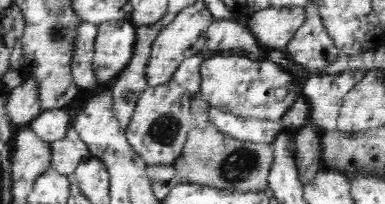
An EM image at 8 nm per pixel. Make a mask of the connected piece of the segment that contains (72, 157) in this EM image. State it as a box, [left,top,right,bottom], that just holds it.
[51,128,90,177]

